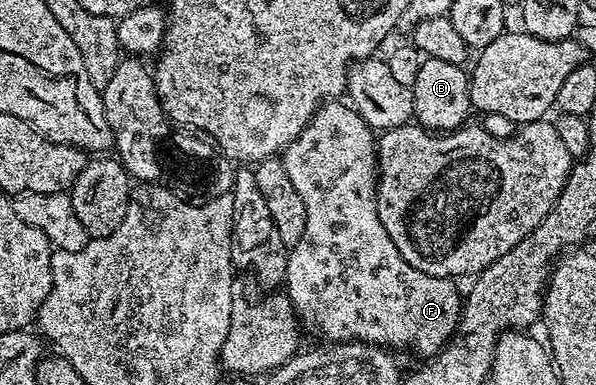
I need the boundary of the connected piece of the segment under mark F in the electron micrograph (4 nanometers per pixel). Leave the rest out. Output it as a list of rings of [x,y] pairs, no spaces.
[[[327,102],[314,113],[310,119],[310,124],[304,126],[304,130],[299,136],[286,147],[286,151],[281,153],[280,159],[284,162],[284,170],[288,170],[288,178],[292,178],[292,186],[304,198],[304,210],[308,210],[308,222],[304,226],[304,238],[296,242],[294,248],[289,249],[286,257],[286,279],[284,281],[284,291],[290,298],[294,306],[295,313],[300,321],[301,327],[310,332],[315,332],[318,336],[326,336],[330,342],[357,342],[359,344],[376,344],[385,346],[387,349],[394,348],[415,348],[422,355],[422,358],[433,358],[454,339],[458,330],[458,320],[462,316],[462,305],[464,303],[463,293],[458,293],[458,288],[453,279],[445,276],[433,276],[424,274],[416,270],[416,266],[408,266],[396,250],[396,242],[384,230],[384,226],[378,217],[376,210],[376,185],[378,183],[378,149],[376,147],[376,132],[370,125],[364,122],[364,118],[359,112],[354,111],[349,103]]]

